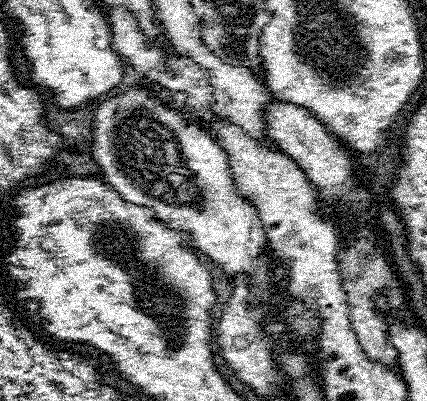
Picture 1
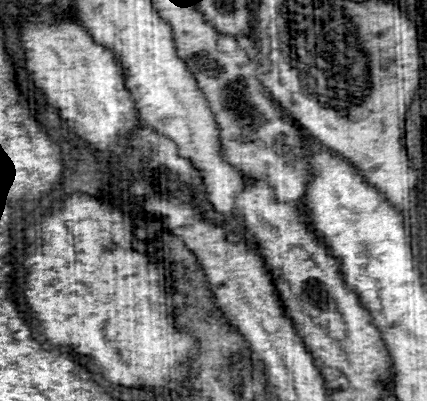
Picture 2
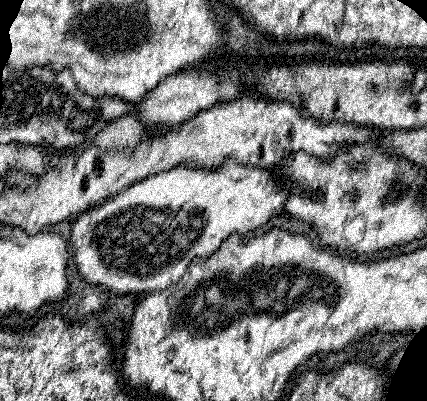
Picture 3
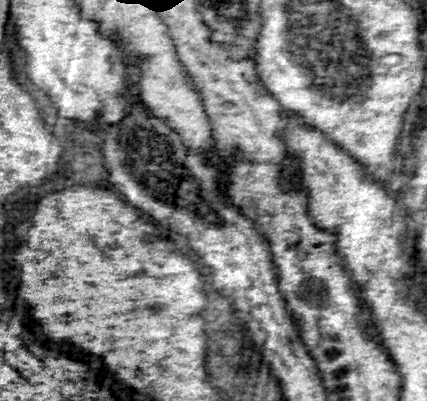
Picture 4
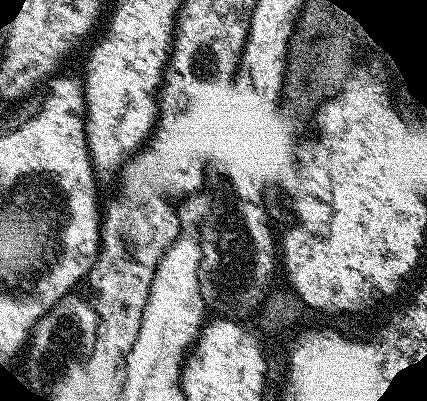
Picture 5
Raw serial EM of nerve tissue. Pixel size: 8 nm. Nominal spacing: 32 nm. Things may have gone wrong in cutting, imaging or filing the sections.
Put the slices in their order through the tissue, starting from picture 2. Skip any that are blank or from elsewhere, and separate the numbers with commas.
2, 5, 4, 1, 3

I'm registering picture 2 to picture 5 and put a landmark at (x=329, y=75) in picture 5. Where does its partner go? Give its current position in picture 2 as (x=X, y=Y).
(x=216, y=371)

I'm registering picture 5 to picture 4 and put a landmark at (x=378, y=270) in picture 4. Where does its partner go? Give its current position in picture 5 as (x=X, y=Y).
(x=142, y=37)

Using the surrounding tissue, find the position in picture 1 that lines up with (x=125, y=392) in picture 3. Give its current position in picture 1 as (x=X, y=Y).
(x=3, y=197)

